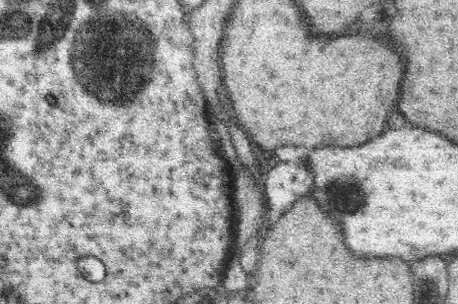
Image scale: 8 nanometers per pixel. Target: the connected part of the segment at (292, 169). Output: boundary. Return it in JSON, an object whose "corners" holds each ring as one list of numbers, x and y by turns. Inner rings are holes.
{"corners":[[306,158,291,162,279,161,264,175,265,205,270,221,288,212,298,198,311,193,314,176,304,164,308,164]]}

